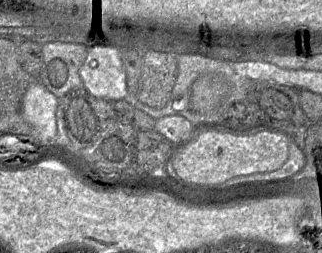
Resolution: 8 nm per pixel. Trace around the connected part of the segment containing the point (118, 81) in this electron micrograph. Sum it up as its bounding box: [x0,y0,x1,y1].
[80,43,129,101]

